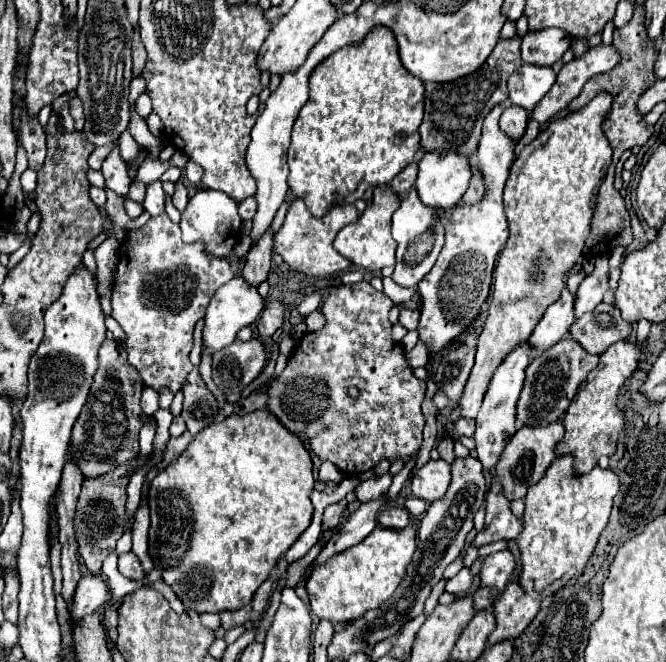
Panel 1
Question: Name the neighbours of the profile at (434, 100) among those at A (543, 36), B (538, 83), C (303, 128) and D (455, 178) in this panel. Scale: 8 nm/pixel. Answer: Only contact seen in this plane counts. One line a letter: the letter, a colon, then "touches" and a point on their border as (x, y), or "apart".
A: touches (520, 51)
B: touches (508, 77)
C: touches (423, 114)
D: touches (449, 148)

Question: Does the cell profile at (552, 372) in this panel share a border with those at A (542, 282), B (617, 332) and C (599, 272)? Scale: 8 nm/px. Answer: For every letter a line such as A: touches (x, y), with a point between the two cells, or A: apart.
A: apart
B: touches (581, 346)
C: apart

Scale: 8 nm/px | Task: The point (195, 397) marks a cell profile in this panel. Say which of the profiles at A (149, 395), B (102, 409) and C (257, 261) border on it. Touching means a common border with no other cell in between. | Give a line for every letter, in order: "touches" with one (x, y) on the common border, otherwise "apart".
A: apart
B: apart
C: apart

